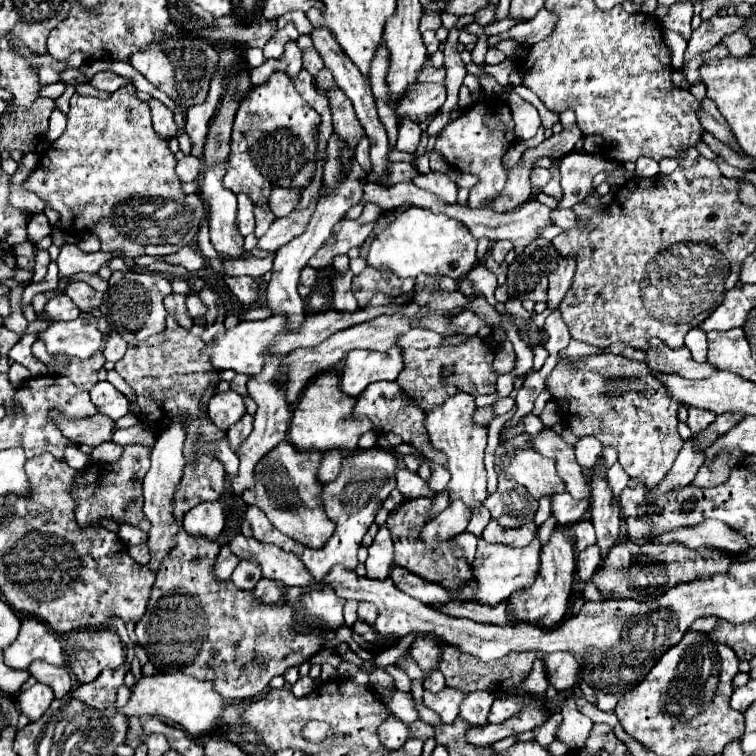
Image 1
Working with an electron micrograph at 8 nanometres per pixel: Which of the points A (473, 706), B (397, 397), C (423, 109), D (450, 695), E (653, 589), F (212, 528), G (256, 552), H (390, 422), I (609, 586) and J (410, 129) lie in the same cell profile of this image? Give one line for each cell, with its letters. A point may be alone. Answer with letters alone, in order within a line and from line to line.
A
B H
C
D
E I
F
G
J

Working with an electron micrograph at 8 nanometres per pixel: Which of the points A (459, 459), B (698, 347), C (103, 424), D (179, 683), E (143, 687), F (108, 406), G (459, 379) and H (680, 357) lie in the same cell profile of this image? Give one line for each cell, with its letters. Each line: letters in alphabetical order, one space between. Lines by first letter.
A
B
C
D E
F
G
H

